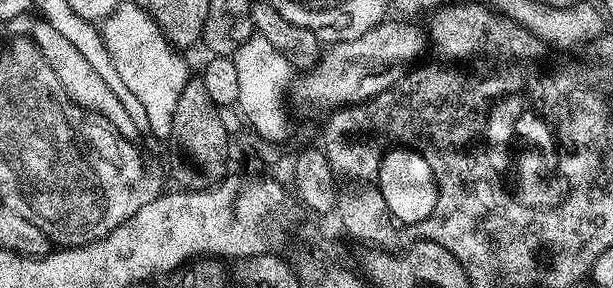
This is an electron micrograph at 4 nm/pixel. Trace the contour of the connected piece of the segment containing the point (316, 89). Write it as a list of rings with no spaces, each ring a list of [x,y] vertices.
[[[390,17],[360,37],[331,42],[323,50],[317,64],[299,74],[302,76],[290,91],[290,101],[288,97],[289,106],[291,103],[302,115],[326,117],[340,107],[357,102],[367,103],[372,97],[384,93],[383,87],[390,80],[396,82],[400,67],[412,63],[412,56],[418,54],[418,49],[423,48],[428,38],[427,32],[414,24],[417,22],[402,19]]]

